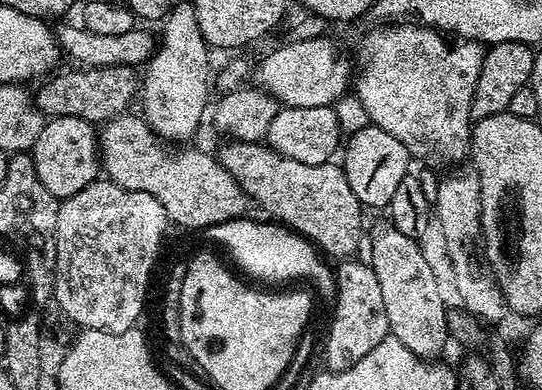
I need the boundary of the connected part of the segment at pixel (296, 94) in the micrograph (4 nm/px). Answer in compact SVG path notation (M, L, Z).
M329 37L312 39L311 41L282 42L282 47L277 47L261 63L261 68L256 68L255 79L262 91L274 95L278 104L299 109L319 109L320 107L332 107L338 99L341 99L351 87L351 63L344 59L333 48Z

